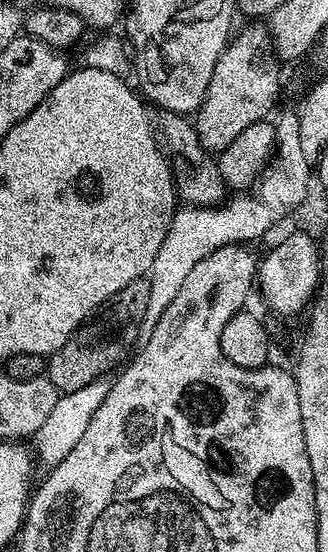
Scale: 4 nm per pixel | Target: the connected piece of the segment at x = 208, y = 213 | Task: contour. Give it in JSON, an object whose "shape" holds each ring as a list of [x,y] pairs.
{"shape":[[[297,111],[286,112],[279,120],[273,121],[274,125],[274,155],[270,157],[270,163],[262,169],[260,173],[260,183],[257,185],[258,193],[255,196],[246,196],[250,194],[234,194],[225,202],[212,208],[196,208],[193,206],[182,206],[174,213],[174,218],[168,228],[168,234],[164,236],[164,243],[160,246],[160,254],[156,254],[156,262],[150,267],[148,273],[148,306],[144,310],[144,318],[140,322],[139,337],[143,341],[152,338],[152,330],[156,322],[160,322],[160,314],[172,306],[176,293],[180,286],[188,278],[188,273],[195,268],[208,254],[220,250],[225,244],[236,244],[239,242],[251,242],[257,236],[262,236],[277,220],[282,220],[289,214],[293,208],[301,209],[305,202],[306,179],[312,173],[312,162],[308,160],[300,147],[300,122]]]}

